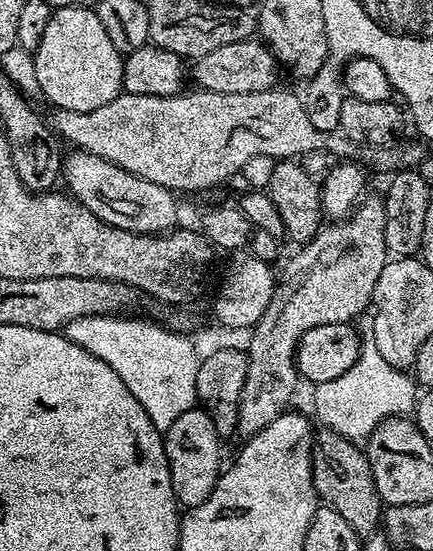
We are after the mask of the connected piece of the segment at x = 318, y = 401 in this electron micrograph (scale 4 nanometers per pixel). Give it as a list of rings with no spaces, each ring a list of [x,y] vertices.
[[[370,340],[364,341],[360,345],[359,355],[353,368],[341,372],[341,376],[337,376],[337,380],[325,380],[318,383],[312,390],[315,390],[311,394],[311,402],[315,405],[316,415],[314,414],[314,417],[316,419],[319,417],[326,429],[337,432],[356,444],[366,443],[367,437],[383,422],[410,415],[415,410],[417,401],[417,383],[414,377],[404,370],[393,368],[393,364],[389,364],[389,360],[385,360],[385,356],[381,356],[381,352],[377,352],[375,343]]]

